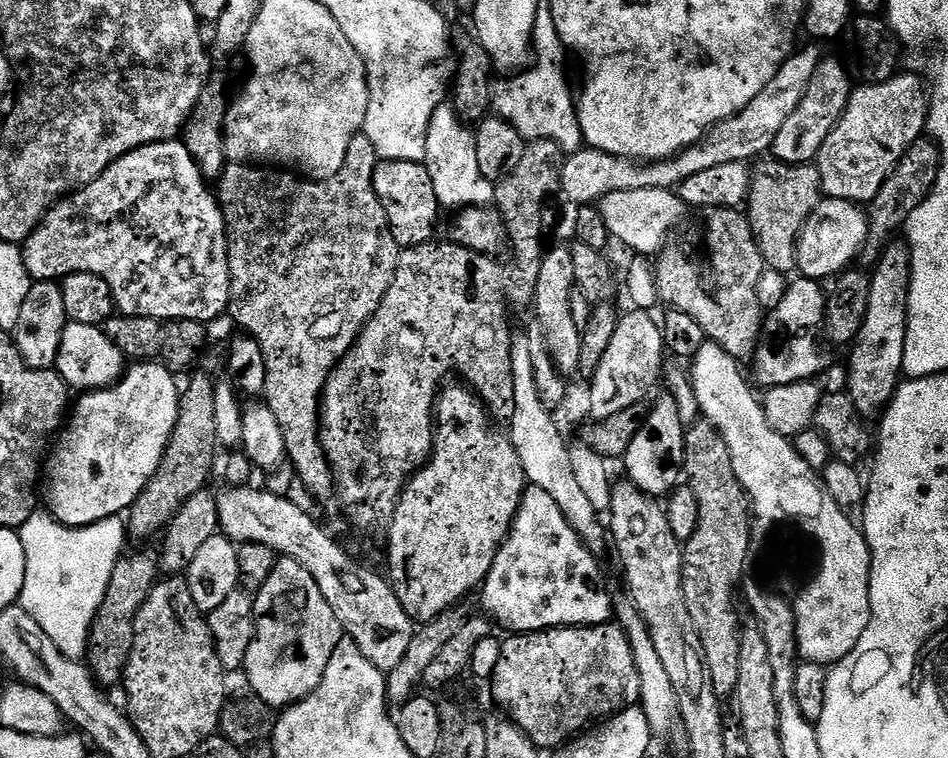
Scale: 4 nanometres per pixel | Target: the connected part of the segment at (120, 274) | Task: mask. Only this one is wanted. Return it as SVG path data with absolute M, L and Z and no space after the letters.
M179 139L163 140L157 144L147 144L127 152L109 166L100 177L85 188L79 188L71 196L64 197L44 216L44 221L34 230L34 234L24 241L22 251L26 270L36 282L56 282L75 272L98 274L112 288L116 307L125 316L141 316L171 322L174 320L203 320L211 322L229 311L232 302L232 275L230 274L230 254L228 253L228 224L224 221L224 210L220 206L217 193L208 189L209 181L200 171L196 159L190 154L188 145Z

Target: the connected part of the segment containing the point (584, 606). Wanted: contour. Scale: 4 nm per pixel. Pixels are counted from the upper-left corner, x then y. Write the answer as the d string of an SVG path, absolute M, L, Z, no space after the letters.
M529 487L516 512L512 531L483 582L483 611L512 634L609 623L614 616L612 592L600 577L596 556L572 528L558 502L546 490Z

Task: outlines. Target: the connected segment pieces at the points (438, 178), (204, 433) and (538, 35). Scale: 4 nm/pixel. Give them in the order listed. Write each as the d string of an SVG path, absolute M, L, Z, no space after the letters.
M442 106L432 115L426 134L426 154L423 163L428 166L428 173L434 182L434 192L438 194L445 209L488 206L495 201L496 188L493 181L485 180L478 170L478 150L473 129L465 123L455 107Z
M197 371L191 377L188 388L183 389L180 398L180 417L176 423L176 432L168 443L168 452L154 478L146 485L142 494L132 503L126 516L126 532L136 540L148 540L165 531L168 525L182 510L182 506L194 494L205 491L208 479L212 476L212 467L216 464L218 441L215 428L215 390L217 381L211 380L206 373Z
M541 3L540 9L536 11L534 33L535 47L540 47L540 61L537 62L536 68L529 67L509 79L513 80L505 86L501 96L499 93L498 112L524 135L525 140L553 140L560 144L565 153L571 154L580 151L584 144L584 135L580 129L580 120L576 116L578 100L574 92L572 96L568 76L564 73L566 49L561 44L560 37L554 34L555 30L551 3Z

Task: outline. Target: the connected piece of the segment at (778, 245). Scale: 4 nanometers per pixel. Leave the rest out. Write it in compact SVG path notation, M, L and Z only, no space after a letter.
M777 160L757 167L746 201L746 215L760 241L765 265L790 274L796 268L796 243L801 230L824 198L821 172L814 164L784 164Z

